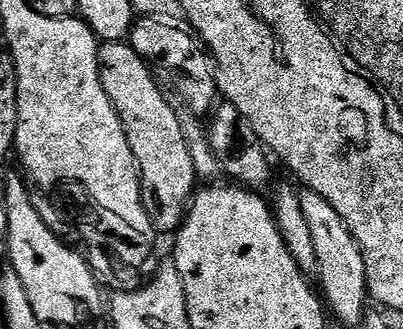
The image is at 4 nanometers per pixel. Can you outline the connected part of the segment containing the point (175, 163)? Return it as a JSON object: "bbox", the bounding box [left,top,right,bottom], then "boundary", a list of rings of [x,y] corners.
{"bbox":[97,40,199,234],"boundary":[[[128,40],[104,42],[98,48],[97,58],[101,86],[103,91],[107,91],[107,99],[111,99],[123,123],[127,143],[131,143],[131,151],[135,155],[137,175],[141,178],[141,198],[149,224],[161,233],[176,234],[199,185],[183,139],[178,110],[173,110],[174,102],[165,98],[166,90],[157,86],[149,70],[152,69],[150,62],[144,61]]]}

